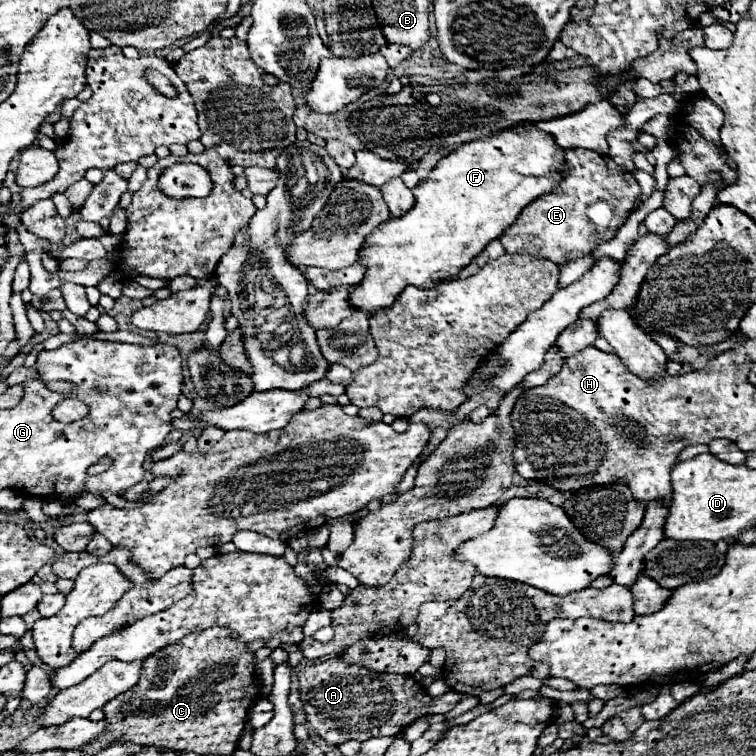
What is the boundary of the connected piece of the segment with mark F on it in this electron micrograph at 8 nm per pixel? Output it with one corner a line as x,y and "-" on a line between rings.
521,123
521,125
523,125
523,129
519,129
519,127
509,127
509,129
503,129
501,133
495,133
495,135
491,135
491,137
487,137
487,139
475,139
475,141
471,141
471,143
465,143
465,145
461,145
457,151
453,151
453,153
449,153
447,157
443,157
443,159
429,171
429,177
427,177
425,181
421,181
421,183
413,189
413,195
415,195
415,205
413,205
413,209
411,209
407,215
399,217
399,219
391,219
389,223
381,223
381,227
377,227
377,231
373,231
373,233
365,239
365,247
361,249
361,263
365,263
367,271
365,271
365,279
355,287
355,291
351,291
351,305
353,305
353,307
357,307
357,309
361,309
361,311
367,311
369,315
373,315
373,313
377,313
377,311
381,311
381,309
385,309
385,307
391,307
393,301
397,299
397,295
399,295
407,285
415,285
415,287
421,287
421,289
429,289
431,285
437,285
437,283
443,281
443,279
455,277
457,271
461,271
465,265
469,265
469,261
471,261
473,257
477,257
477,255
485,249
485,245
487,245
489,241
499,239
501,233
503,233
509,225
515,223
517,215
521,213
521,209
523,209
525,205
529,205
533,199
541,197
543,193
553,191
553,189
561,183
561,179
563,179
563,177
567,175
567,171
569,171
569,165
567,165
567,161
565,161
565,151
553,141
553,137
551,137
549,133
537,129
533,123

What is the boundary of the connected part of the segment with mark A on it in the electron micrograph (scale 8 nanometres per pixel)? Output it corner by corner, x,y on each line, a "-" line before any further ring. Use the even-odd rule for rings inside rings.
329,659
303,667
299,671
299,691
303,709
311,717
315,733
329,745
337,747
349,739
367,741
373,737
399,735
407,725
429,713
447,713
463,697
457,691
447,691
439,699
429,699
427,691
409,675
389,675
365,671
365,667
345,665
339,659

